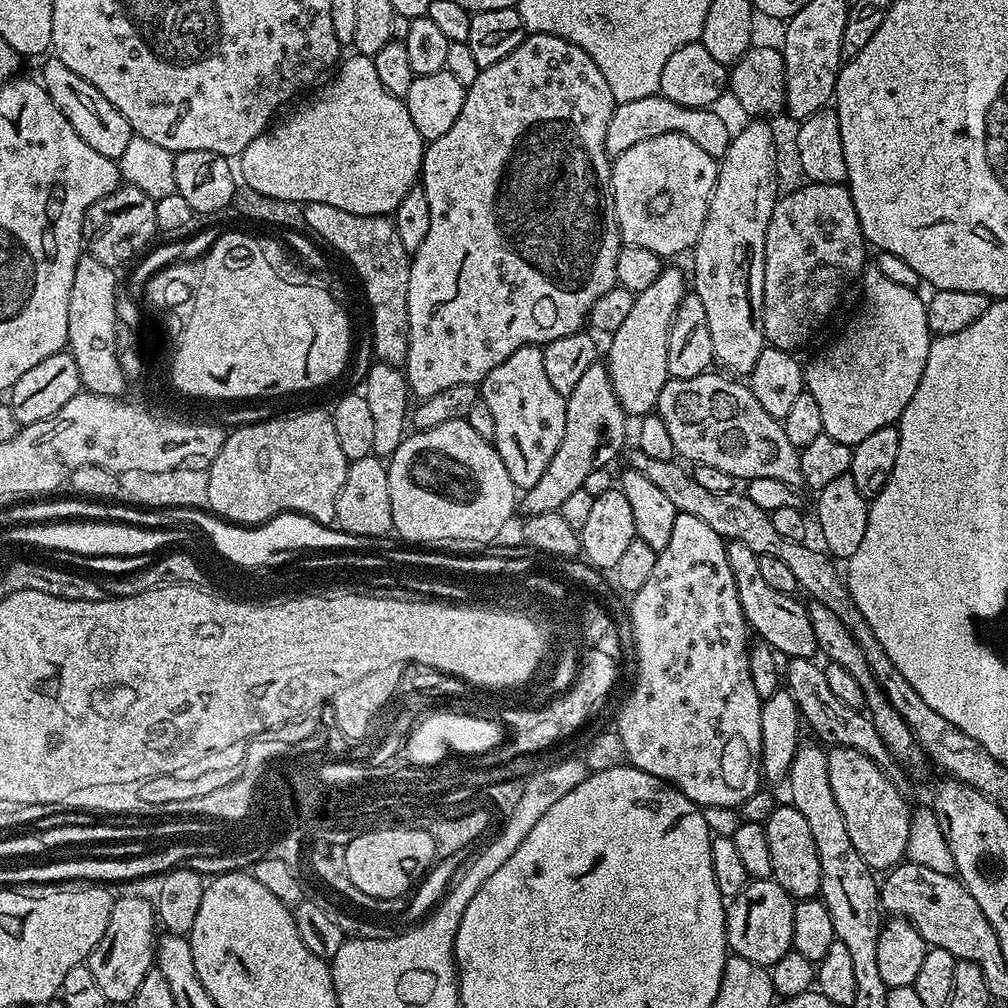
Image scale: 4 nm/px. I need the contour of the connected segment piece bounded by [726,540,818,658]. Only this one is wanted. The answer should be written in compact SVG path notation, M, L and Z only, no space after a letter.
M733 540L728 544L726 558L730 558L734 586L738 586L738 602L742 602L742 614L748 619L751 631L781 657L815 657L818 651L807 607L803 603L800 605L795 595L782 594L766 583L758 567L758 556L750 546L742 546L742 542Z

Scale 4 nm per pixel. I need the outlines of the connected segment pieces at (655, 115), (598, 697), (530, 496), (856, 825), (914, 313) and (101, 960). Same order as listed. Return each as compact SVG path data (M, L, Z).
M647 96L634 98L634 102L622 102L610 114L610 126L606 126L606 150L609 157L615 158L630 146L638 146L638 142L646 142L646 138L658 138L658 134L682 134L690 138L697 146L702 146L706 154L717 158L726 154L734 132L728 129L728 124L716 113L715 107L687 108L678 106L678 102L670 102L670 98L661 96Z
M596 648L589 655L587 653L578 667L578 676L563 694L555 696L544 706L524 708L518 712L508 710L500 716L507 736L495 751L495 759L512 762L520 756L540 752L550 747L553 742L570 737L603 708L616 682L617 674L616 660L608 651Z
M603 363L592 364L566 399L566 434L562 434L562 442L558 442L558 450L554 450L554 458L550 458L550 466L546 466L546 474L522 496L522 508L528 516L557 511L569 494L584 487L586 474L613 463L611 460L624 448L624 439L630 436L629 417L614 394L610 374Z
M838 747L828 752L827 769L829 771L830 786L834 791L834 798L838 801L838 808L845 819L846 830L849 831L850 842L854 850L858 851L868 868L874 872L881 872L894 868L907 855L909 842L909 818L911 807L908 808L901 792L884 771L873 760L853 748Z
M875 266L865 267L859 284L860 313L813 364L803 365L804 387L818 401L824 435L834 438L834 442L853 446L874 434L874 430L891 428L899 421L902 410L914 398L914 390L918 390L918 382L922 382L922 370L926 370L926 358L934 339L926 318L928 305L917 289L898 286L898 282L886 278Z
M124 896L113 899L110 910L110 923L106 934L94 946L86 961L90 974L98 981L105 1001L109 1005L131 1005L134 994L138 994L138 985L142 978L154 967L156 942L158 939L158 921L153 901L144 896Z

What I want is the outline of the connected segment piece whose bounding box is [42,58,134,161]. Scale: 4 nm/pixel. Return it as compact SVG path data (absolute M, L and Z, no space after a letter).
M55 58L48 59L43 61L42 83L54 106L58 106L62 114L66 114L66 122L70 122L74 130L78 130L78 138L82 138L82 142L87 142L93 150L98 150L98 154L106 154L106 158L119 161L134 135L130 122L126 122L126 118L122 118L122 114L118 114L118 110L110 106L110 102L106 102L106 98L102 98L102 94L98 94L94 86L90 86L90 82L78 78L78 74L70 70L70 66Z

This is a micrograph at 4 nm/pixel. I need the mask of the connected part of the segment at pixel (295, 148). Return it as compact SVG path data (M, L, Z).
M352 54L352 57L346 60L335 69L336 77L309 104L304 104L297 112L290 113L281 124L276 122L265 128L262 134L258 134L258 138L254 138L254 142L250 142L250 146L246 146L246 150L238 157L238 176L247 187L252 188L258 194L270 194L270 198L295 200L301 205L310 202L326 202L329 206L338 206L338 210L350 210L350 214L391 217L396 207L402 202L402 198L406 198L408 191L417 187L426 142L422 134L418 134L418 129L415 128L414 121L410 118L407 103L401 97L390 94L386 86L382 86L382 81L378 78L378 70L374 70L372 57Z

